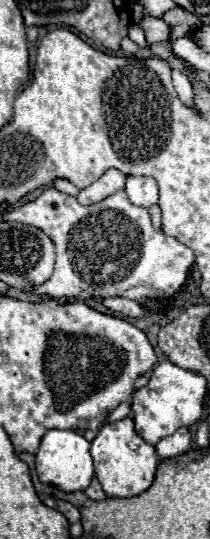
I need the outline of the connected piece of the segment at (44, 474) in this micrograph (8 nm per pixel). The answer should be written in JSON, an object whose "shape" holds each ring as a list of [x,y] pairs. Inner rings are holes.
{"shape":[[[62,429],[48,431],[42,437],[40,449],[36,453],[36,473],[42,483],[56,485],[62,491],[84,491],[94,477],[90,443],[78,431],[62,431]]]}

